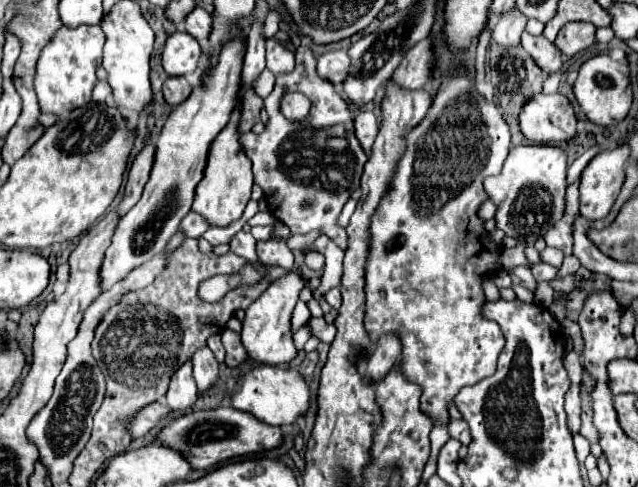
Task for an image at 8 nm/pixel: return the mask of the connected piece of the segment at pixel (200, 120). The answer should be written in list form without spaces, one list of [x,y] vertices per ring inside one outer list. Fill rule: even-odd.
[[[238,38],[226,44],[220,52],[218,64],[200,78],[198,86],[192,90],[190,98],[182,102],[166,120],[160,138],[156,140],[156,160],[150,174],[150,180],[144,188],[142,198],[138,204],[120,220],[116,234],[112,238],[110,248],[100,266],[100,290],[110,290],[116,282],[126,278],[130,270],[138,268],[140,264],[148,262],[152,256],[164,250],[166,242],[178,226],[182,218],[190,212],[194,190],[202,180],[202,172],[206,168],[206,156],[210,150],[212,140],[220,130],[228,124],[230,112],[234,108],[236,94],[240,90],[240,70],[242,70],[242,50],[244,42]]]

